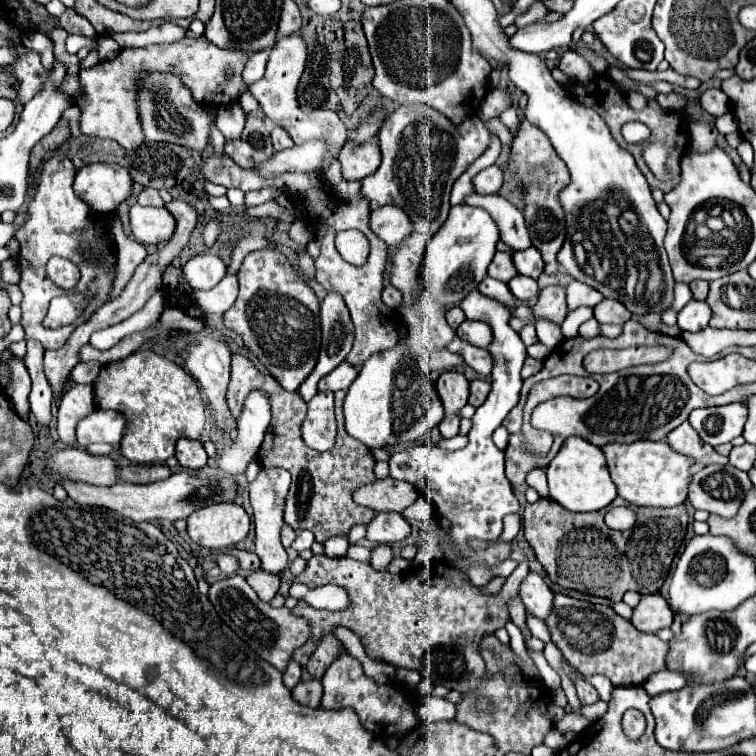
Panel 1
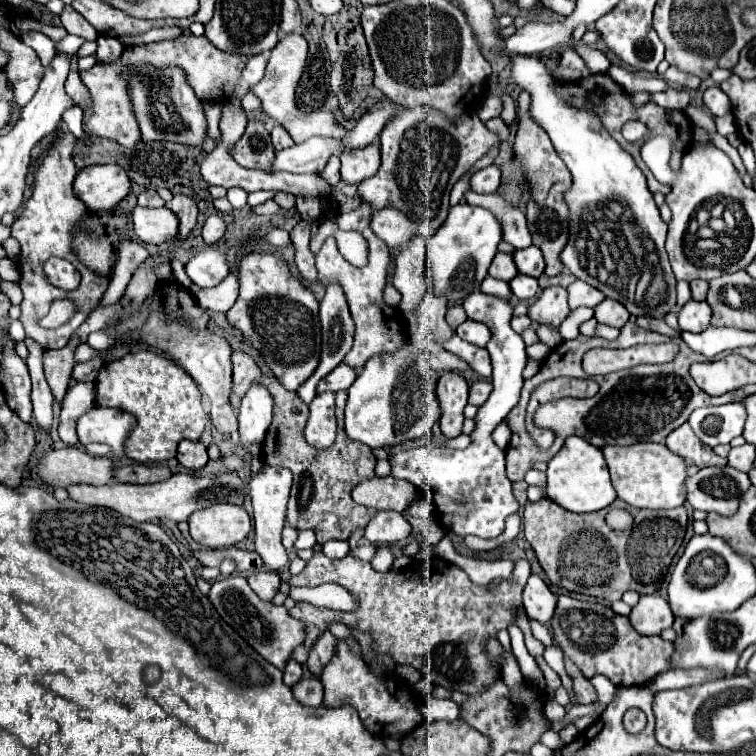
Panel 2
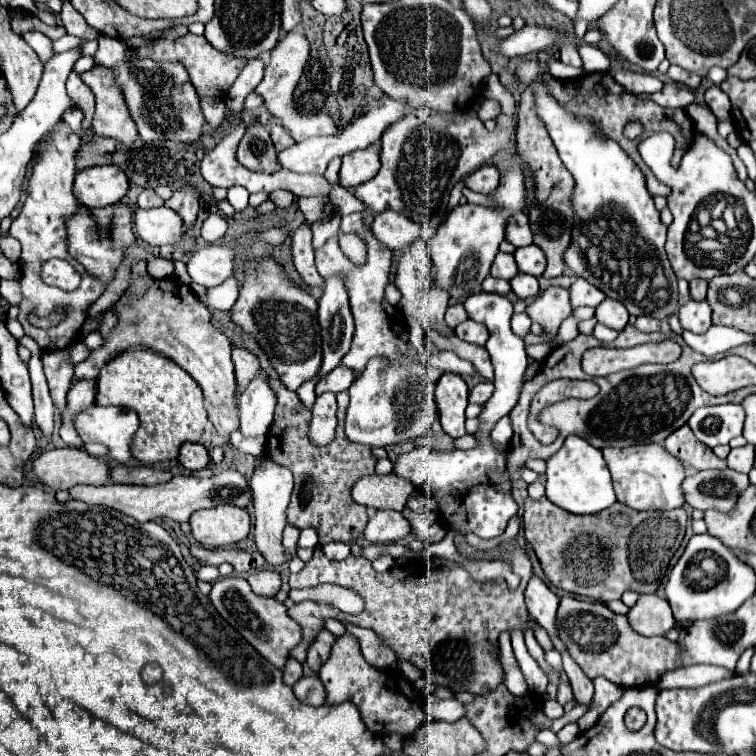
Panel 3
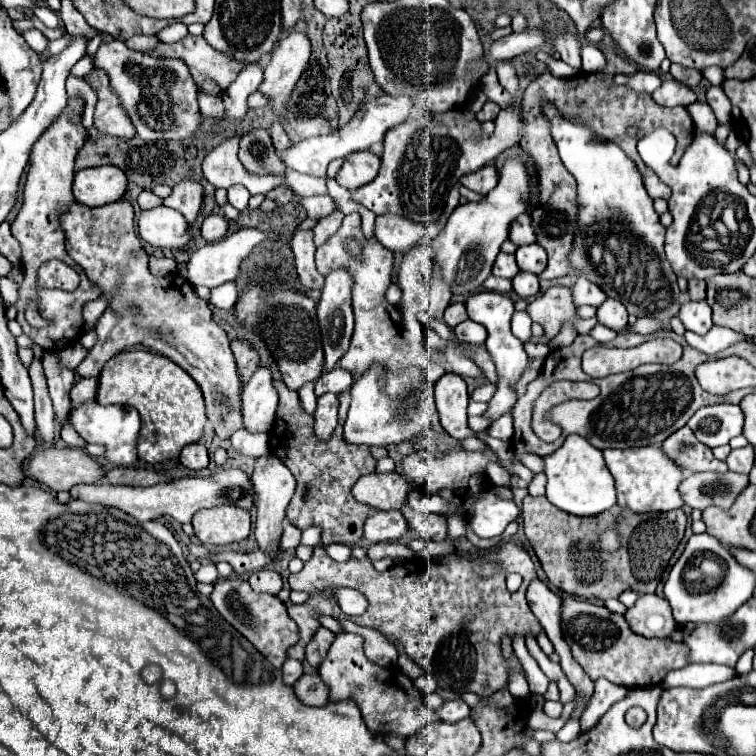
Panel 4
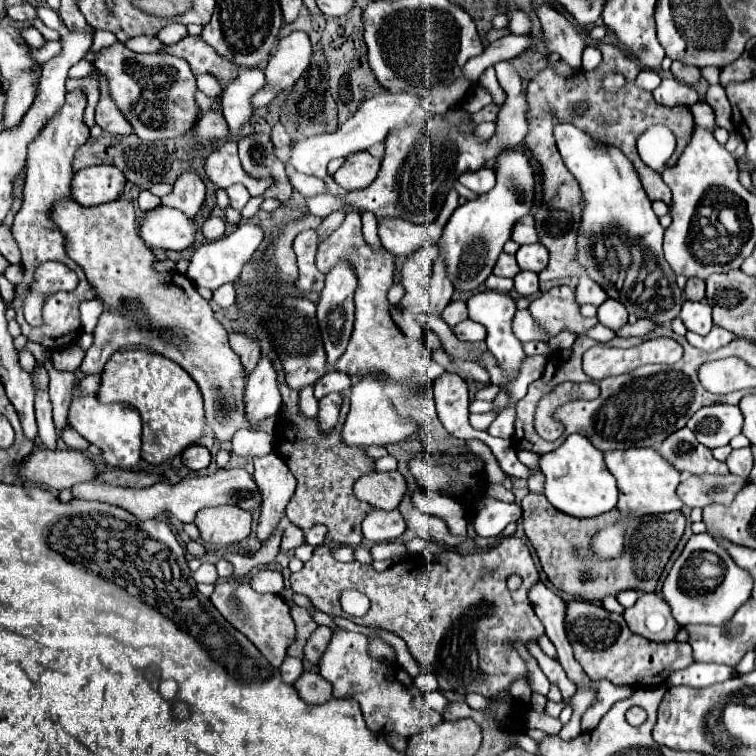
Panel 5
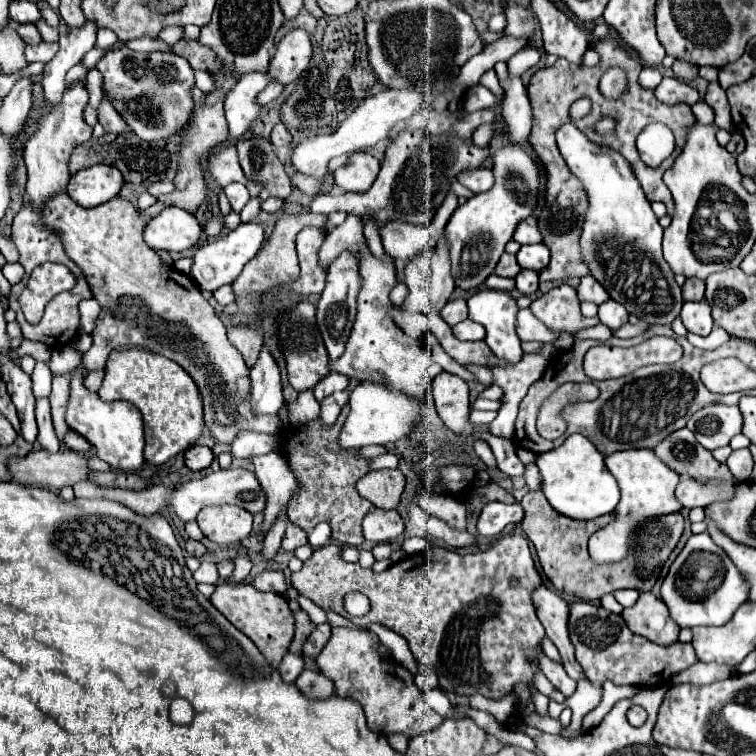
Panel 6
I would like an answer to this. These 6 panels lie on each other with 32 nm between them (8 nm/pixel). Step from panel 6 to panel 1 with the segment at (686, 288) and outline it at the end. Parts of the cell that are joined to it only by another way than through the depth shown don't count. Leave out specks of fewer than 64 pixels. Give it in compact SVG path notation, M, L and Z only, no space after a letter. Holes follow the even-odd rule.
M694 280L690 284L690 290L692 290L696 300L706 300L706 296L708 296L708 282L706 280Z

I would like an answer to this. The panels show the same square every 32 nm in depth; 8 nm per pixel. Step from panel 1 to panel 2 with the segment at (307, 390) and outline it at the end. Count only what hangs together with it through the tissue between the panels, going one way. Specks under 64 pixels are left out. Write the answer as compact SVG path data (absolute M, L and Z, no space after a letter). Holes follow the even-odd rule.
M334 284L326 288L326 296L324 296L324 300L320 302L320 324L322 324L322 352L320 352L320 364L318 364L318 368L314 370L314 374L296 390L298 396L300 396L306 404L310 404L312 398L316 396L316 386L318 386L318 382L320 382L328 372L332 372L332 370L344 360L344 356L350 352L352 340L354 340L354 322L352 322L352 318L350 318L348 304L346 304L344 294L340 292L340 288L336 288Z

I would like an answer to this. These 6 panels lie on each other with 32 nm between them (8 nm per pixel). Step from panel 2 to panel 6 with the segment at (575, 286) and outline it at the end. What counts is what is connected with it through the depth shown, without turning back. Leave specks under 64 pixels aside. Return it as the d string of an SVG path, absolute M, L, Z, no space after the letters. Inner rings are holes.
M592 276L580 278L580 286L576 288L576 292L578 292L578 300L580 302L602 304L602 302L606 302L610 298L608 292L604 292L604 288L596 280L592 280Z

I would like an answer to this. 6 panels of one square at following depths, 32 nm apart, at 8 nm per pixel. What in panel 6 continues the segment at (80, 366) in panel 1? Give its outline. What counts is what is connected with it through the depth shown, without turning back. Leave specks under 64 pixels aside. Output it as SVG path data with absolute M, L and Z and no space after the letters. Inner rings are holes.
M68 194L54 196L42 208L42 218L44 218L46 226L54 228L60 234L68 258L74 260L82 268L82 272L94 292L94 298L102 306L96 328L92 332L94 344L84 354L82 368L88 372L100 370L100 368L104 368L112 350L122 348L122 346L140 346L140 348L146 348L150 352L162 354L166 358L178 362L192 376L192 380L198 384L202 400L204 400L206 426L218 442L224 442L224 444L228 444L228 440L232 442L240 430L254 430L254 432L266 432L266 434L278 432L280 424L282 424L278 416L252 416L252 412L248 408L248 400L246 400L248 384L250 384L250 380L248 380L250 370L246 368L244 360L238 356L238 352L228 342L226 328L220 322L220 318L216 316L214 308L208 304L208 300L202 298L200 290L186 274L180 274L178 270L164 266L160 256L144 244L144 240L142 240L144 224L148 222L148 216L156 216L156 212L160 212L160 208L166 208L166 204L158 202L152 208L138 212L128 200L110 200L100 206L94 206L94 208L82 208Z

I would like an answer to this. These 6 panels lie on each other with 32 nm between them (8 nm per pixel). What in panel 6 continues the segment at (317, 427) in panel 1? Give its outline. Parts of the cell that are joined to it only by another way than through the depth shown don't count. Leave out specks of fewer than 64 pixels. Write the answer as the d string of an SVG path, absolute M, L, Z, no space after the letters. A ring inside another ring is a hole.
M348 392L330 394L320 402L320 420L324 422L324 426L332 426L336 422L336 418L346 402L348 402Z

